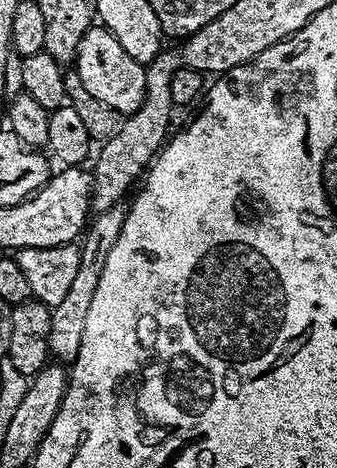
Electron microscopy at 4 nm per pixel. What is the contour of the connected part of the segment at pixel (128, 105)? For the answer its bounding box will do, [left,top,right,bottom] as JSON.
[73,24,147,116]

